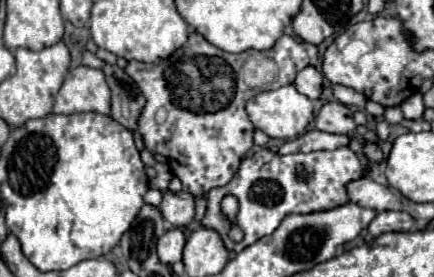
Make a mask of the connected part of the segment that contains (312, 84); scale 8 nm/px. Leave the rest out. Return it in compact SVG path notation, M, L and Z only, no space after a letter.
M313 66L303 68L297 78L295 78L295 86L301 94L305 94L311 100L317 100L321 94L321 84L323 84L323 74L319 70L315 70Z

